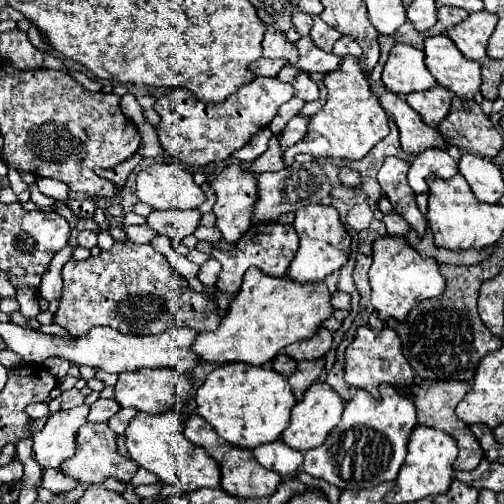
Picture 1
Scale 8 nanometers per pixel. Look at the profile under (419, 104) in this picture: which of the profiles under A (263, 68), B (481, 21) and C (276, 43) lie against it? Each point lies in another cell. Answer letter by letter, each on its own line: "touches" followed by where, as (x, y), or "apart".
A: apart
B: apart
C: apart

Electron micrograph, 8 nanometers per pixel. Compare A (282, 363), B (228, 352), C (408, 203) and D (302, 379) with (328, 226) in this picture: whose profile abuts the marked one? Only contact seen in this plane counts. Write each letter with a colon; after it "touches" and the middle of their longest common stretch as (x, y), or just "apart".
A: apart
B: touches (302, 283)
C: apart
D: apart

